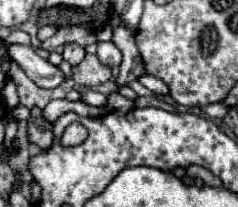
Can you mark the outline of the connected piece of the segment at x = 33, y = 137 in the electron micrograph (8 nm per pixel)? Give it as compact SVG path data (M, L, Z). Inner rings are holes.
M36 107L30 111L30 115L32 115L28 119L28 139L30 139L30 143L38 145L40 149L50 147L50 143L52 143L52 123L48 123L42 117L42 111L36 109Z

